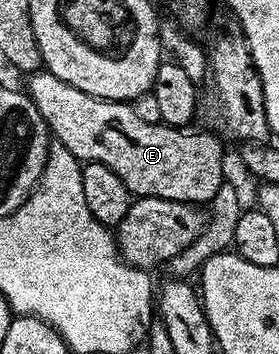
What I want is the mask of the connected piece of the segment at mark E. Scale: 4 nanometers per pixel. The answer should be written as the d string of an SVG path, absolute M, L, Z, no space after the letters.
M39 70L27 77L26 92L39 110L49 133L79 161L106 164L133 197L207 204L223 179L225 145L212 134L190 133L177 127L149 124L134 113L131 103L104 101Z

